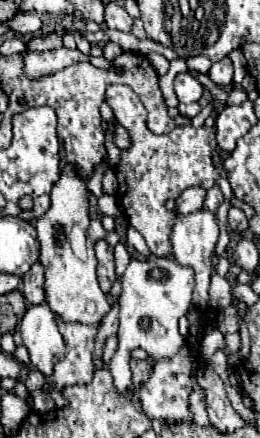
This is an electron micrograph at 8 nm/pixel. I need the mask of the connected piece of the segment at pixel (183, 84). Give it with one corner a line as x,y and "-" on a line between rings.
178,73
174,79
174,91
180,103
192,103
202,97
204,87
190,73

